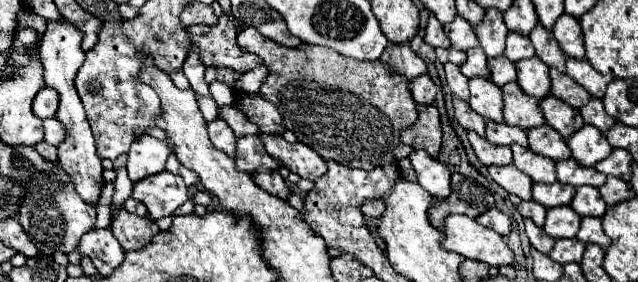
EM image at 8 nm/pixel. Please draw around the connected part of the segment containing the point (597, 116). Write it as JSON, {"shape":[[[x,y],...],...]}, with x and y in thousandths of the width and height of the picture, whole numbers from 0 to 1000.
{"shape":[[[933,344],[917,379],[911,379],[911,415],[917,436],[936,450],[942,472],[951,472],[955,450],[964,443],[964,429],[945,387],[945,358],[933,351]]]}

